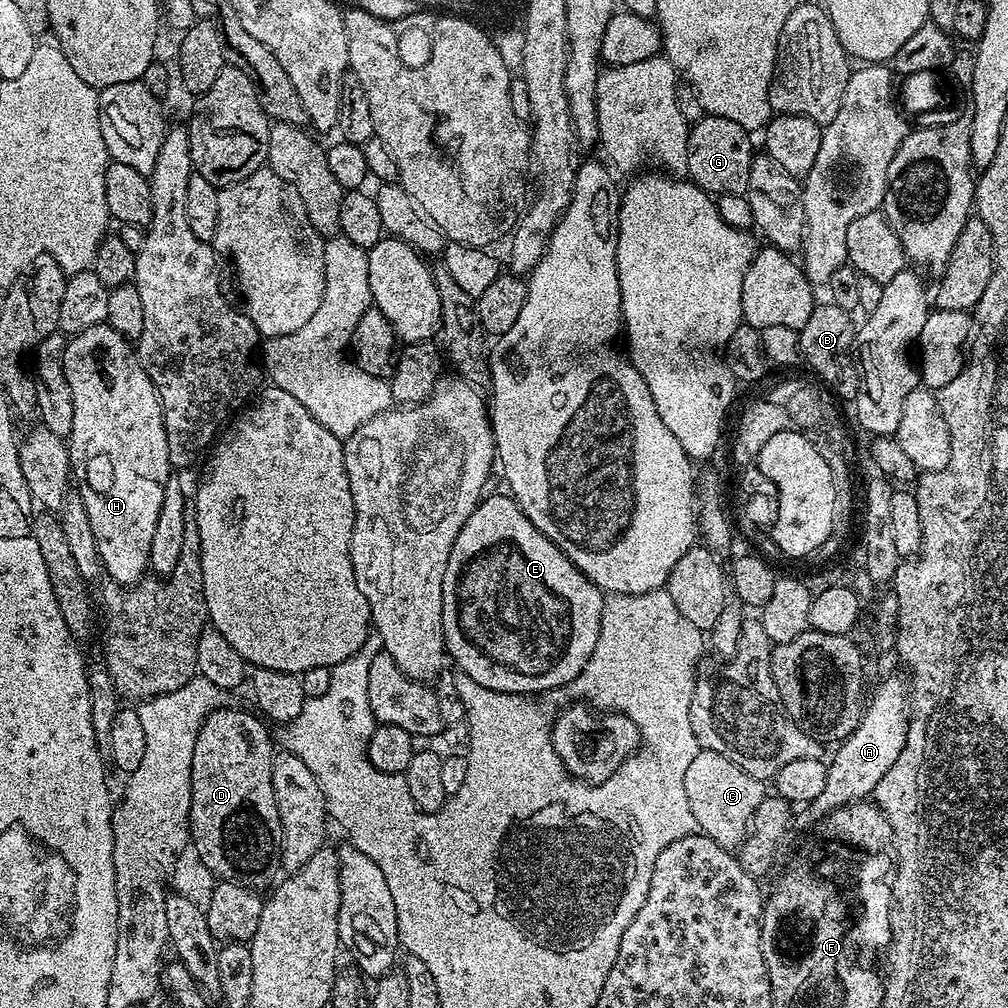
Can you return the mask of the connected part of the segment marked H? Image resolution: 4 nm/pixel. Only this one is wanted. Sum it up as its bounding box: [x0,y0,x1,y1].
[64,322,173,585]

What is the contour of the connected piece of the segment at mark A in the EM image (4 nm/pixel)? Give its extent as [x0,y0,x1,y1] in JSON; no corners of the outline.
[806,676,910,822]

